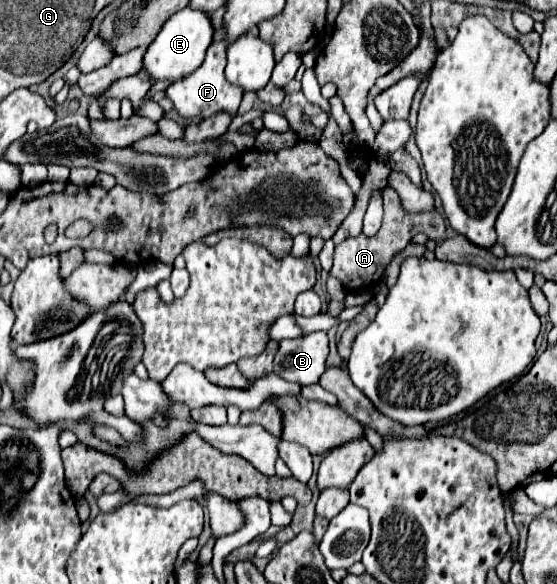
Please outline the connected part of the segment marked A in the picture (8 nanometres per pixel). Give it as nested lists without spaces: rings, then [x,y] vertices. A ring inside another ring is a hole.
[[[391,185],[383,189],[383,203],[385,203],[385,217],[379,233],[375,237],[349,237],[341,245],[335,247],[335,263],[331,269],[331,277],[337,277],[347,291],[361,291],[367,287],[375,287],[381,277],[385,267],[389,265],[391,257],[397,255],[399,251],[405,249],[405,245],[411,241],[413,235],[417,233],[429,233],[429,239],[441,239],[445,233],[445,223],[443,217],[437,211],[425,211],[425,213],[407,213],[401,205],[399,195]]]

